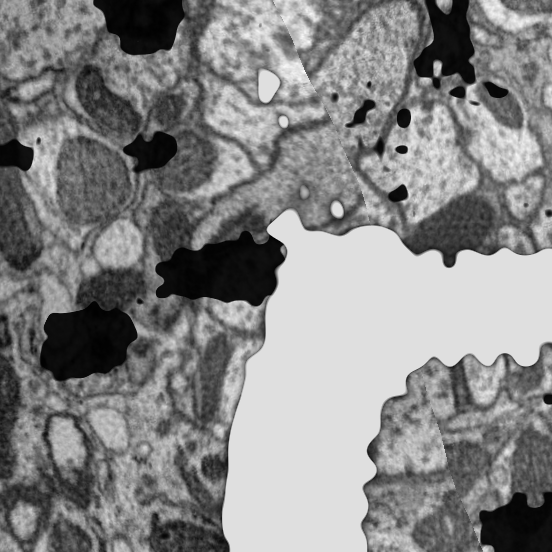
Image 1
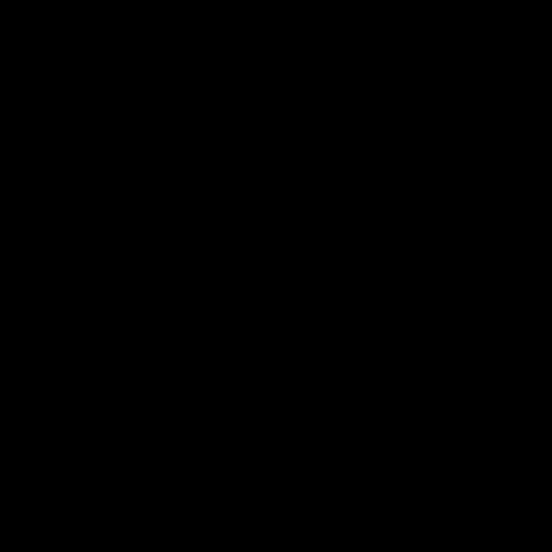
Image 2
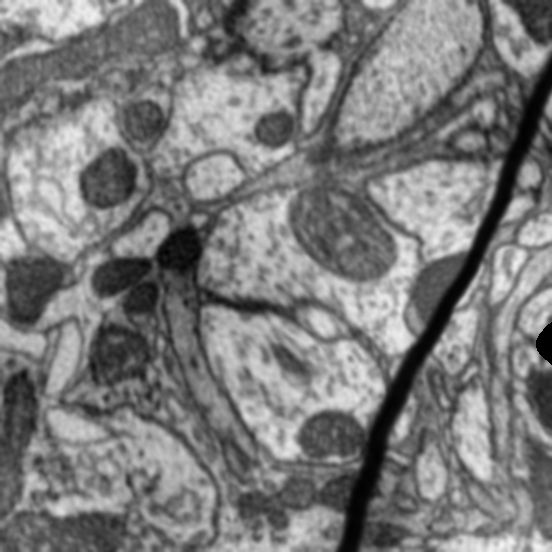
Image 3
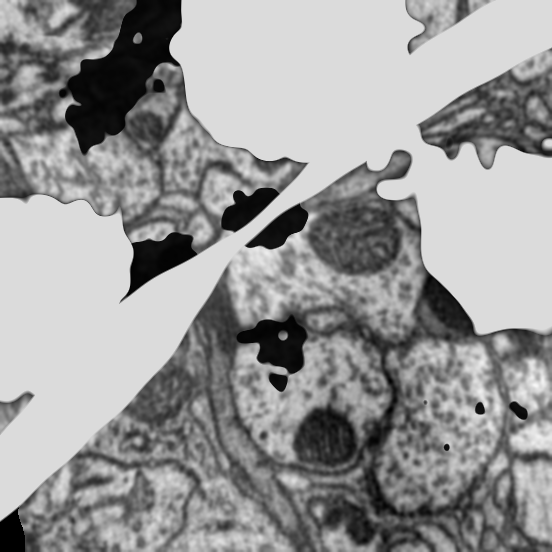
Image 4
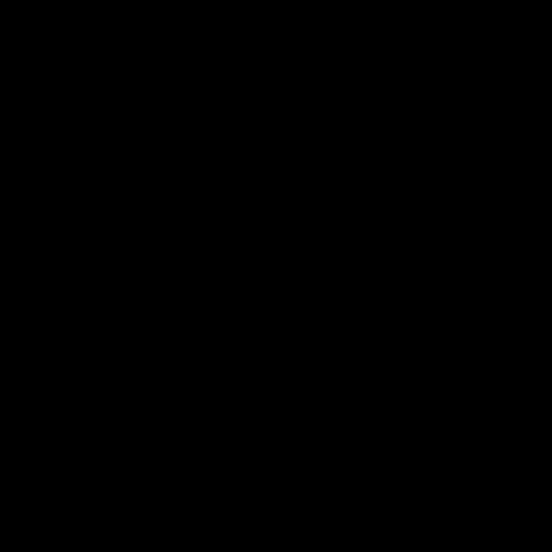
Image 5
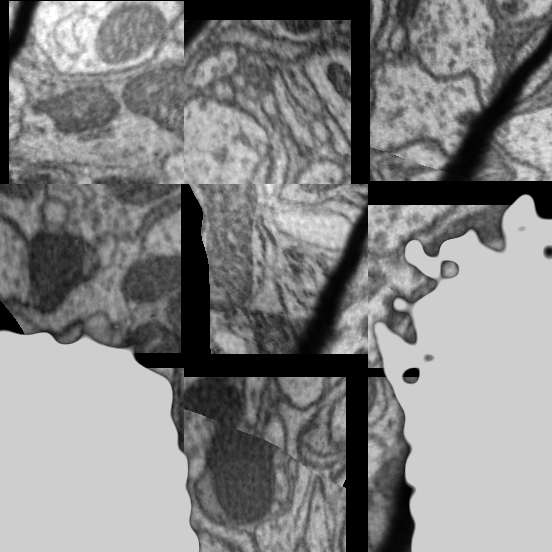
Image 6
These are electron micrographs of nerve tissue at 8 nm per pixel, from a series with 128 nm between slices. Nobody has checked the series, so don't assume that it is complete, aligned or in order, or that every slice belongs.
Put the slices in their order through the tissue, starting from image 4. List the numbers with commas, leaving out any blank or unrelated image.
4, 3, 6, 1

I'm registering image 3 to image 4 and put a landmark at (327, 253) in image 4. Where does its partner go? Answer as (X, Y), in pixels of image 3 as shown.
(312, 240)

